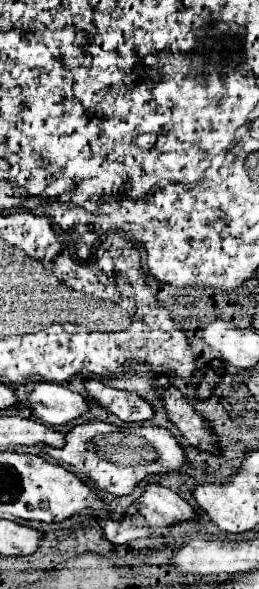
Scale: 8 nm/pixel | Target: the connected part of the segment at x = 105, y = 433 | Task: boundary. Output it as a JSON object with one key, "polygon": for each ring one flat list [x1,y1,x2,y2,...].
{"polygon":[[89,420,85,424,73,426,65,434,63,448,41,446,41,450,53,460,81,472,95,484,95,488,111,492,115,496,131,494,133,486,149,474,165,474,171,470,181,470,181,466,185,464,181,444,171,436,167,428,115,426,103,420]]}

